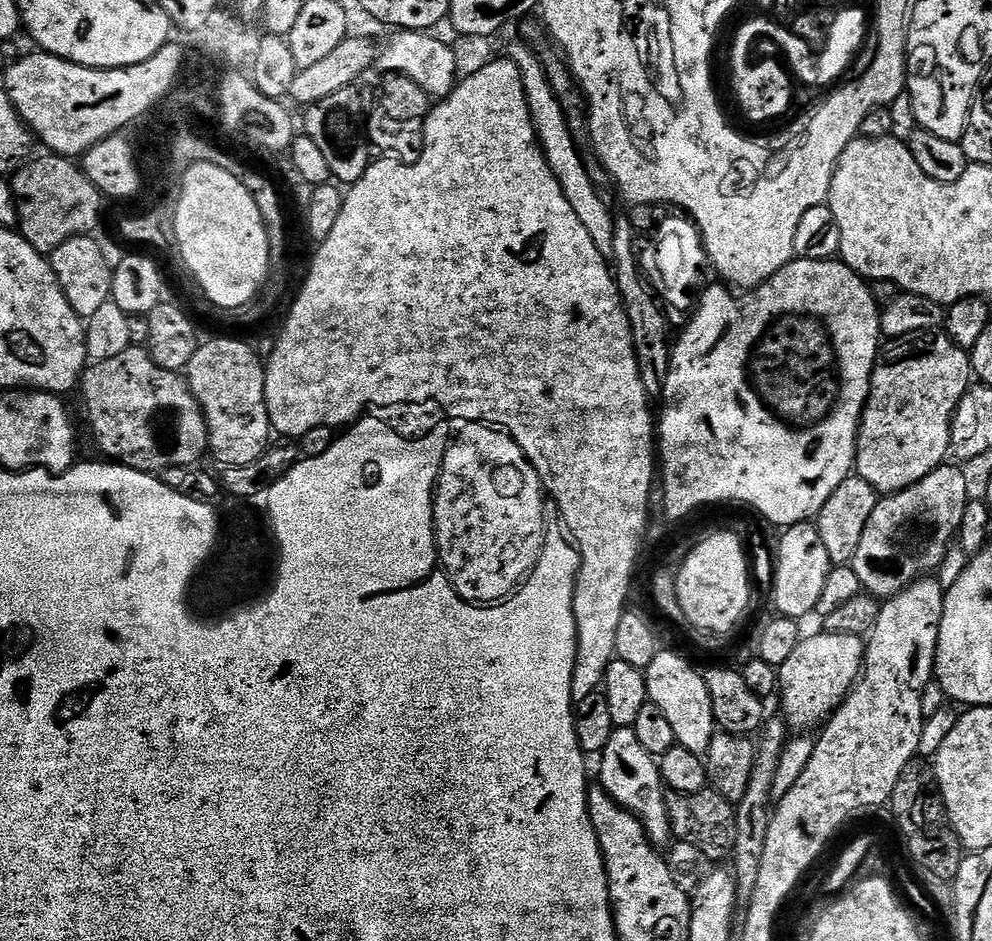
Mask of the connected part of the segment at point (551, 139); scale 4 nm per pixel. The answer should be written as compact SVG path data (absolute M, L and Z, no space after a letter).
M520 44L514 45L509 52L506 52L506 56L518 66L522 74L522 86L526 90L526 102L532 111L532 124L536 128L536 139L540 141L540 149L544 151L544 157L554 178L558 178L566 194L566 202L570 202L574 214L578 214L582 226L586 226L590 238L594 238L594 246L598 246L598 250L606 258L611 257L614 216L608 213L603 198L596 193L599 192L597 185L593 184L592 179L588 176L586 164L580 161L580 156L576 153L577 141L572 131L568 129L568 123L564 121L564 111L560 109L552 87L548 85L548 75L544 73L544 65L540 63L539 55L531 47Z

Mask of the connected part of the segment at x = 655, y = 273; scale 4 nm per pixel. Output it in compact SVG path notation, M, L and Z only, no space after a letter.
M676 220L673 224L665 223L656 228L650 236L652 241L645 248L643 245L638 252L643 279L650 285L651 291L669 309L671 309L670 307L689 307L688 309L691 309L697 303L698 297L705 287L704 271L709 271L710 268L704 241L700 239L699 231L691 223L688 224Z

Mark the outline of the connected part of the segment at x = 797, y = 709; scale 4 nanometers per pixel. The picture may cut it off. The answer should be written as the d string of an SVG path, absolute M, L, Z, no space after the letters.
M826 631L810 641L800 642L794 654L778 668L778 701L789 729L819 729L831 717L862 675L865 647L861 637Z

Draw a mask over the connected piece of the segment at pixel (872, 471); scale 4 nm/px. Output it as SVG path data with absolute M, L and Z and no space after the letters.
M943 331L916 332L912 336L901 336L893 339L891 342L885 343L881 347L880 355L876 357L876 365L872 371L870 394L868 395L868 401L860 419L860 432L856 435L855 475L861 476L866 482L870 482L870 486L874 486L876 493L891 494L893 492L901 492L918 482L922 482L922 478L926 478L926 474L930 474L935 468L941 467L947 461L944 459L948 456L948 447L953 447L954 444L952 439L952 422L956 407L962 396L966 394L969 385L973 383L973 380L974 373L969 353L965 349L959 348L952 339L944 335Z

